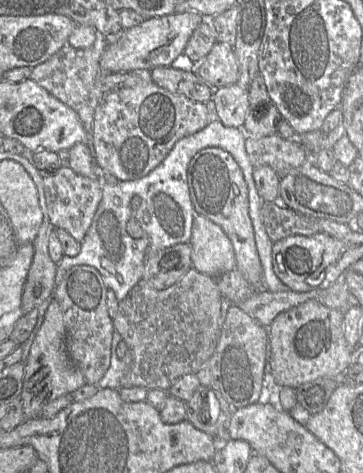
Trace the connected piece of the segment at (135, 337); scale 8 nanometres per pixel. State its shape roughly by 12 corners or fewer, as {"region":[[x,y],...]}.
{"region":[[213,277],[141,279],[114,328],[133,353],[121,388],[169,388],[213,355]]}

